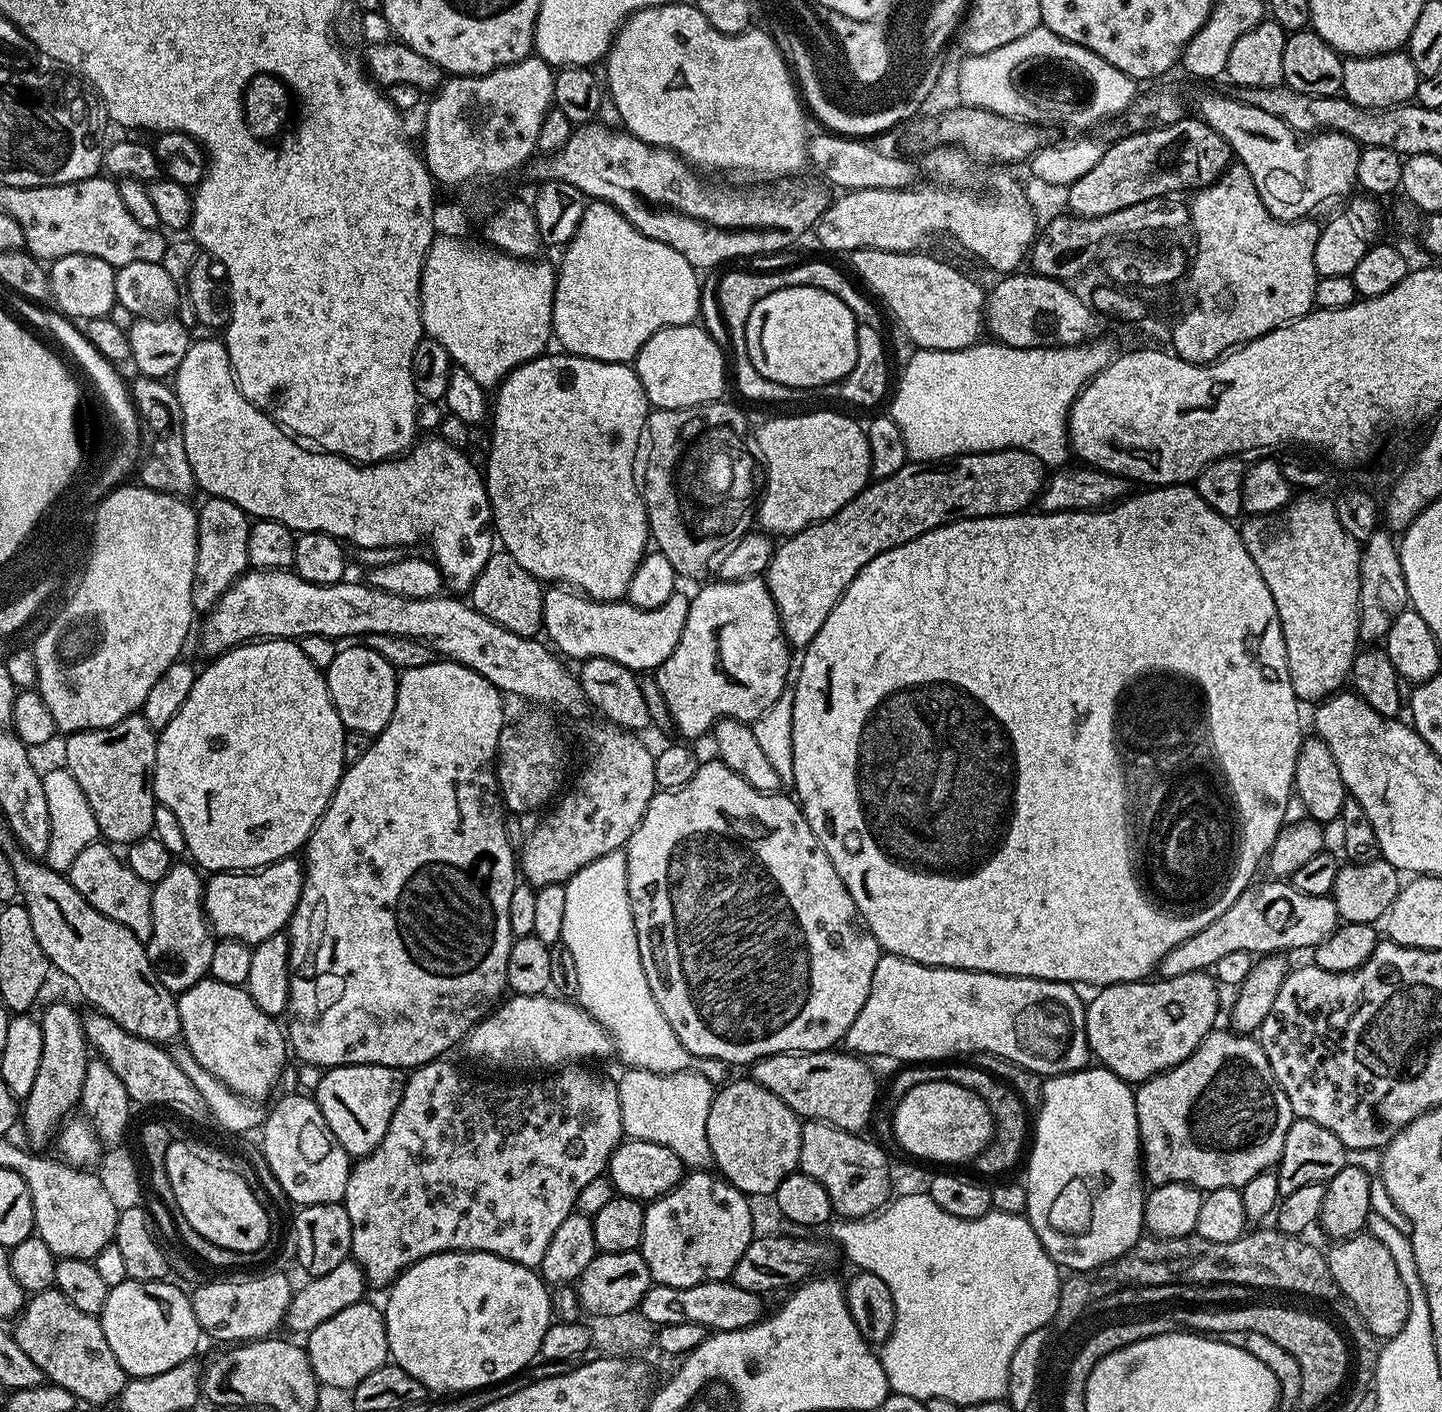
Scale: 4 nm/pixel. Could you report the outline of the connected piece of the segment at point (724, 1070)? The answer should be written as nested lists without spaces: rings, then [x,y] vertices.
[[[623,851],[611,852],[586,866],[582,866],[582,870],[575,872],[566,881],[564,889],[566,890],[566,915],[562,918],[560,939],[566,946],[566,950],[570,950],[571,956],[574,957],[574,966],[578,969],[578,1003],[581,1008],[586,1009],[611,1034],[615,1055],[617,1057],[620,1055],[625,1060],[625,1065],[634,1068],[650,1070],[651,1072],[687,1072],[691,1069],[693,1072],[702,1074],[713,1086],[723,1085],[729,1079],[730,1065],[721,1060],[708,1060],[704,1056],[691,1056],[686,1050],[686,1046],[682,1046],[682,1042],[678,1042],[678,1034],[674,1034],[670,1022],[666,1022],[666,1014],[662,1014],[662,1010],[658,1010],[658,1002],[654,1002],[654,994],[650,990],[650,982],[646,982],[646,970],[642,970],[642,958],[638,954],[638,934],[634,930],[634,914],[632,913],[630,894],[628,893],[627,855]]]

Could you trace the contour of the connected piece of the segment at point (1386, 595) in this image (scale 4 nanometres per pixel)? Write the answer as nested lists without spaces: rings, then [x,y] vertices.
[[[1377,529],[1363,543],[1360,554],[1360,640],[1366,644],[1381,641],[1388,634],[1392,620],[1409,605],[1405,576],[1402,574],[1400,553],[1393,535]]]

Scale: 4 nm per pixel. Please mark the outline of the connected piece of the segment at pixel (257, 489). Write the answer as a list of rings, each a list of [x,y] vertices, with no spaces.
[[[193,339],[186,350],[186,358],[182,358],[178,370],[174,373],[175,380],[174,391],[178,402],[182,406],[182,418],[184,419],[186,458],[190,458],[190,470],[194,470],[194,478],[201,493],[203,491],[208,492],[204,494],[207,494],[209,497],[217,496],[223,500],[234,502],[234,506],[238,506],[244,512],[248,513],[249,517],[259,518],[261,520],[280,520],[287,528],[292,529],[297,534],[301,532],[324,532],[328,536],[336,537],[341,542],[353,540],[358,546],[357,549],[360,550],[367,548],[395,548],[397,550],[404,550],[407,544],[420,544],[425,540],[432,547],[432,552],[430,552],[431,559],[435,560],[436,565],[439,566],[447,587],[449,589],[457,588],[457,590],[452,589],[457,593],[467,593],[471,589],[472,583],[478,578],[478,574],[482,574],[482,566],[486,566],[486,562],[492,557],[494,551],[494,545],[492,545],[492,540],[494,544],[492,503],[488,500],[488,485],[485,477],[482,475],[481,469],[479,472],[468,461],[467,451],[448,444],[447,441],[441,438],[424,441],[421,439],[419,442],[413,443],[412,447],[399,458],[382,460],[379,464],[357,464],[355,460],[349,460],[343,456],[337,456],[323,450],[313,450],[311,447],[301,443],[299,439],[289,435],[271,416],[267,416],[262,410],[258,410],[258,406],[254,406],[240,393],[239,388],[236,387],[236,377],[232,374],[228,351],[224,343],[219,339]]]

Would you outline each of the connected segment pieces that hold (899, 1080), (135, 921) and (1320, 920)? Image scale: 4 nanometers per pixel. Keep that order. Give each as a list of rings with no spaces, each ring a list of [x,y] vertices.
[[[916,1062],[911,1066],[901,1068],[904,1069],[888,1084],[889,1101],[895,1102],[899,1100],[911,1088],[918,1086],[922,1082],[945,1080],[946,1082],[954,1082],[958,1086],[978,1094],[978,1098],[982,1098],[986,1102],[986,1106],[992,1115],[994,1135],[992,1141],[977,1154],[974,1161],[974,1167],[981,1172],[981,1174],[979,1173],[981,1177],[1003,1177],[1005,1174],[1008,1174],[1003,1174],[1003,1172],[1010,1171],[1019,1160],[1021,1163],[1022,1157],[1026,1152],[1026,1145],[1030,1140],[1030,1112],[1029,1109],[1024,1107],[1024,1103],[1020,1101],[1020,1095],[1010,1085],[991,1076],[986,1070],[977,1068],[975,1063],[972,1062]]]
[[[107,842],[86,846],[86,850],[74,858],[74,866],[68,868],[66,875],[74,890],[78,890],[94,910],[126,926],[139,940],[147,942],[152,933],[152,885],[142,882],[121,857],[120,860],[116,857],[116,852],[117,849]]]
[[[1280,878],[1265,881],[1265,884],[1249,883],[1237,895],[1234,906],[1203,925],[1193,936],[1188,936],[1186,942],[1174,946],[1170,954],[1160,959],[1159,975],[1178,978],[1178,974],[1208,972],[1218,958],[1226,958],[1226,954],[1234,954],[1237,950],[1249,954],[1288,954],[1291,948],[1315,950],[1341,923],[1331,895],[1302,894],[1291,882]]]

